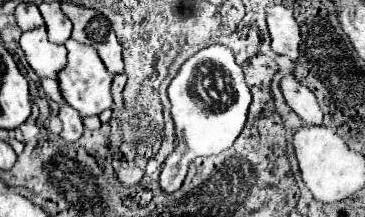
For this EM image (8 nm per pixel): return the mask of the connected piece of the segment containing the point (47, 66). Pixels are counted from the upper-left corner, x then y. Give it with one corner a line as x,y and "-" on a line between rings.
45,26
23,32
19,44
25,52
25,58
27,58
29,66
35,70
35,74
39,78
57,80
59,70
65,68
67,50
65,50
65,46
57,46
57,44
49,42

